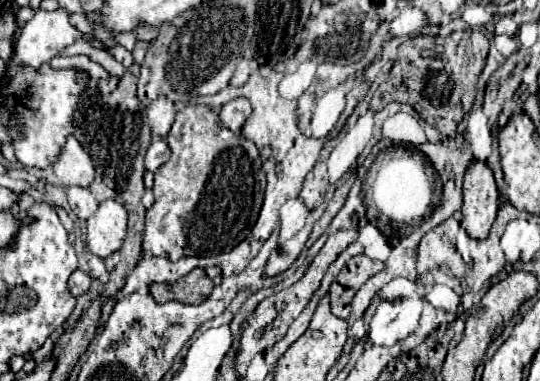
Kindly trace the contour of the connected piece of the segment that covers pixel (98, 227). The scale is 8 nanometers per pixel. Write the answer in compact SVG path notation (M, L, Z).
M105 200L87 220L87 250L99 258L107 258L123 246L125 234L127 210L115 200Z

